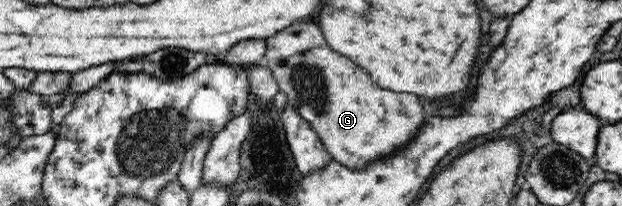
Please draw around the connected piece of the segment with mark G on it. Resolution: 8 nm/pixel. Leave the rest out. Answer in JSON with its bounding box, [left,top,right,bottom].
[265,21,425,168]

